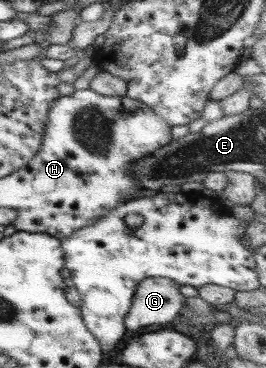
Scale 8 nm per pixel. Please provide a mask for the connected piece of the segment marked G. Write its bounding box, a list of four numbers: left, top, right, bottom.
[123,277,185,331]

